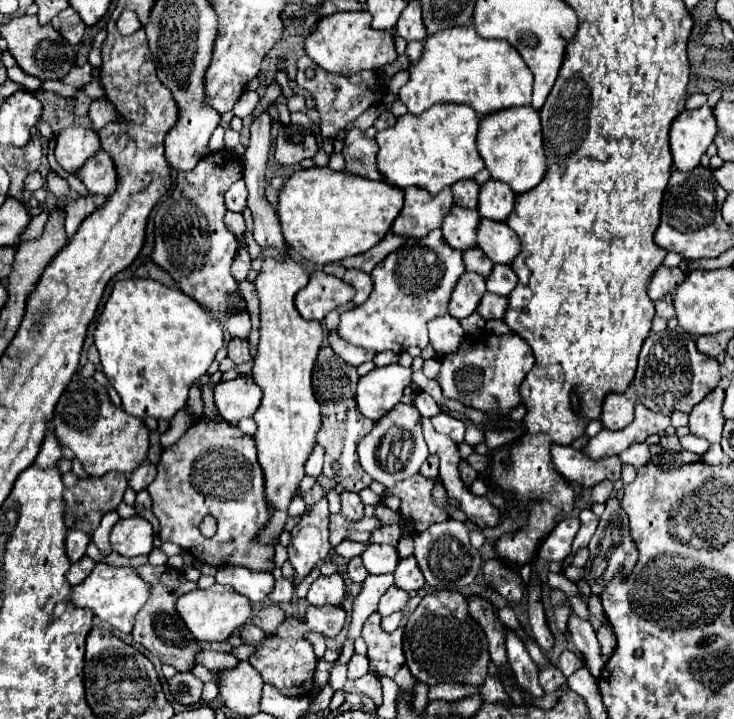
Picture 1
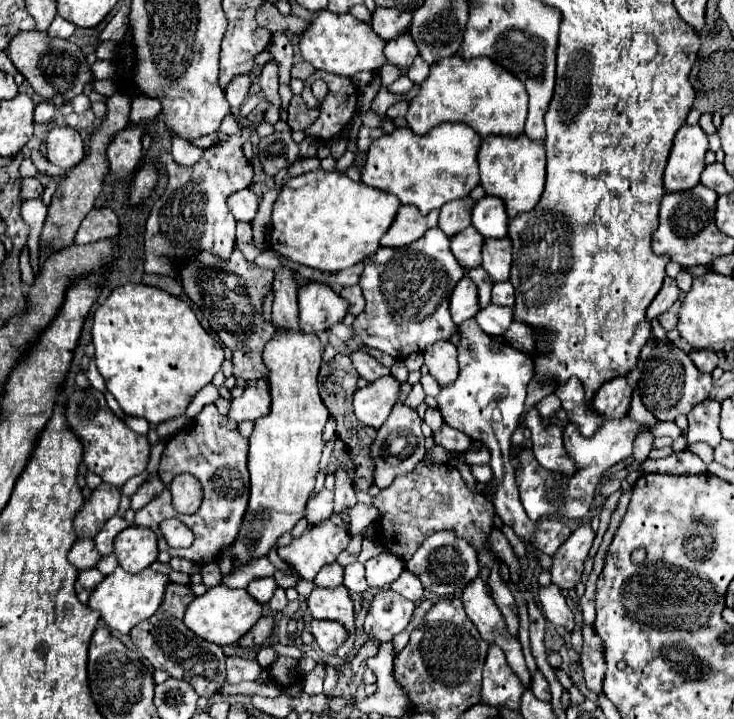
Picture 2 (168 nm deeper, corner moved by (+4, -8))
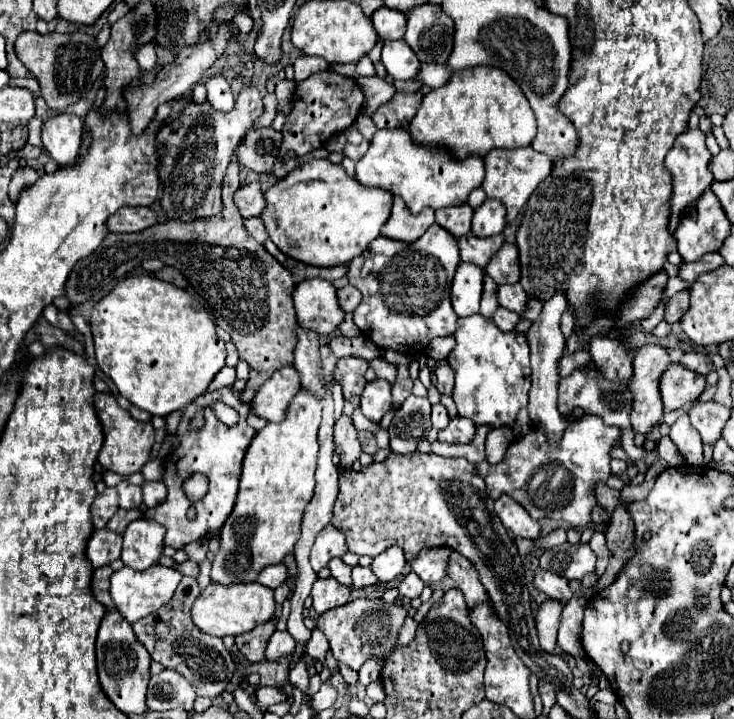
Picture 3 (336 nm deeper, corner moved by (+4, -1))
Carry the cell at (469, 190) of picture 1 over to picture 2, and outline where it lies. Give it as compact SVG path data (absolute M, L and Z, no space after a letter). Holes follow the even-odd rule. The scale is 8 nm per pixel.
M467 196L463 200L453 200L447 202L441 208L441 216L439 216L439 228L451 238L455 234L459 234L461 230L465 230L467 226L471 226L471 210L473 210L475 202Z

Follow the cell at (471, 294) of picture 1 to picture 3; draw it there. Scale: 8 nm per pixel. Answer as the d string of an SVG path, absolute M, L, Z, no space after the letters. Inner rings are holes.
M461 263L457 267L451 289L451 303L459 317L467 317L479 311L481 289L483 289L483 269L473 263Z

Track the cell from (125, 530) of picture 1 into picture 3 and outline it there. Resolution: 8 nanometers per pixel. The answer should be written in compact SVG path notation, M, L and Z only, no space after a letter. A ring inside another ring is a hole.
M137 519L127 525L123 533L123 551L121 559L127 567L143 571L155 565L163 551L163 525L151 519Z

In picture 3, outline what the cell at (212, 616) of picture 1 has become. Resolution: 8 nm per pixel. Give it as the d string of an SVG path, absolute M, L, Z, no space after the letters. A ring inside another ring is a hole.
M247 583L247 585L207 585L201 595L197 597L191 617L195 625L209 635L225 637L225 635L241 635L251 631L253 627L269 621L275 613L275 601L273 601L273 589L263 587L259 583Z

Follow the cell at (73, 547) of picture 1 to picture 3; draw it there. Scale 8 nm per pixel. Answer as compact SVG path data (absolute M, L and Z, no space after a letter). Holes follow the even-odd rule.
M97 529L91 533L85 555L93 567L109 565L111 561L119 559L119 553L121 553L121 535L119 533L113 533L109 529Z

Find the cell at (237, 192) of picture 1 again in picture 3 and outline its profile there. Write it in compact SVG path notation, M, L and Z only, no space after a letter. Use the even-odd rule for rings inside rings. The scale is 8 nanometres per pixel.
M247 183L247 185L239 187L233 199L235 199L235 205L237 205L239 213L245 219L247 217L259 217L261 211L265 209L265 197L263 197L263 191L261 191L259 183Z

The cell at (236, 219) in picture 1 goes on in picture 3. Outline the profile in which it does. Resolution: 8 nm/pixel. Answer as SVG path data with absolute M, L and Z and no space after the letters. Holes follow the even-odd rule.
M249 217L249 219L245 219L245 229L247 229L247 233L249 233L255 241L259 241L259 243L263 243L265 239L269 239L267 229L265 229L261 217Z

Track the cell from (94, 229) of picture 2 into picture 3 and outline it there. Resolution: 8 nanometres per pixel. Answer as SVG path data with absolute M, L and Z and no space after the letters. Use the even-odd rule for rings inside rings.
M123 207L107 219L107 229L113 233L137 233L157 223L157 215L149 207Z

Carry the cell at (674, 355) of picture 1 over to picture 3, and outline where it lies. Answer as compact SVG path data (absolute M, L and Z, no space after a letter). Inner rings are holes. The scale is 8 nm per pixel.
M671 363L659 379L659 393L665 411L675 411L685 405L693 405L705 391L705 377L683 369L681 363Z

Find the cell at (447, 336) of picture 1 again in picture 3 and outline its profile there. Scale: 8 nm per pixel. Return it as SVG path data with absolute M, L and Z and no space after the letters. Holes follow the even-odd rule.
M447 359L437 361L433 375L435 375L435 381L437 381L435 385L437 385L439 393L441 393L441 395L451 395L451 391L453 391L453 381L455 381L455 373L453 373L451 365L447 363Z

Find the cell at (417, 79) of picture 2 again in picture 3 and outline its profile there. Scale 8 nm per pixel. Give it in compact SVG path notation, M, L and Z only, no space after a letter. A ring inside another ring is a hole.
M421 63L419 77L415 77L415 79L425 83L427 87L435 89L435 87L441 87L443 83L447 83L449 75L451 75L451 69L441 63Z

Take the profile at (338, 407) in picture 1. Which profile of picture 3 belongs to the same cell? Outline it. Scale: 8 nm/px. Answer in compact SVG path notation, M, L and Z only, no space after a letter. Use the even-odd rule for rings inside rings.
M343 357L337 361L335 367L335 379L343 387L345 401L351 401L355 407L359 407L359 397L365 387L365 371L369 369L367 361L361 357Z

